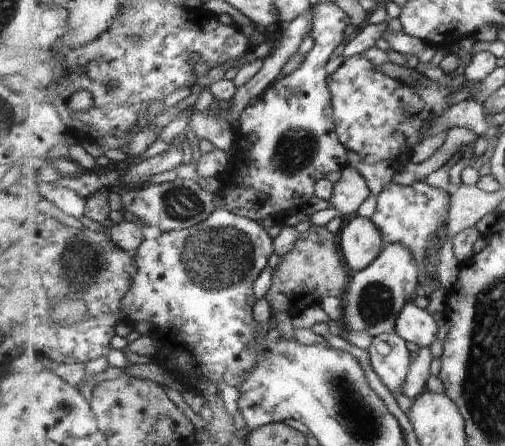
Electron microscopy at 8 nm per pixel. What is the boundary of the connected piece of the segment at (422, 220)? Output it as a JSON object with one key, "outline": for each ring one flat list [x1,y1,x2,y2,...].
{"outline":[[419,181,409,187,391,183,378,198,378,208,372,219,382,229,386,246,391,243,406,244,417,257,420,264,421,286,418,294,429,298,440,288,438,277,430,272,430,256,434,255,434,244,443,243,447,236,447,212,452,194]]}

